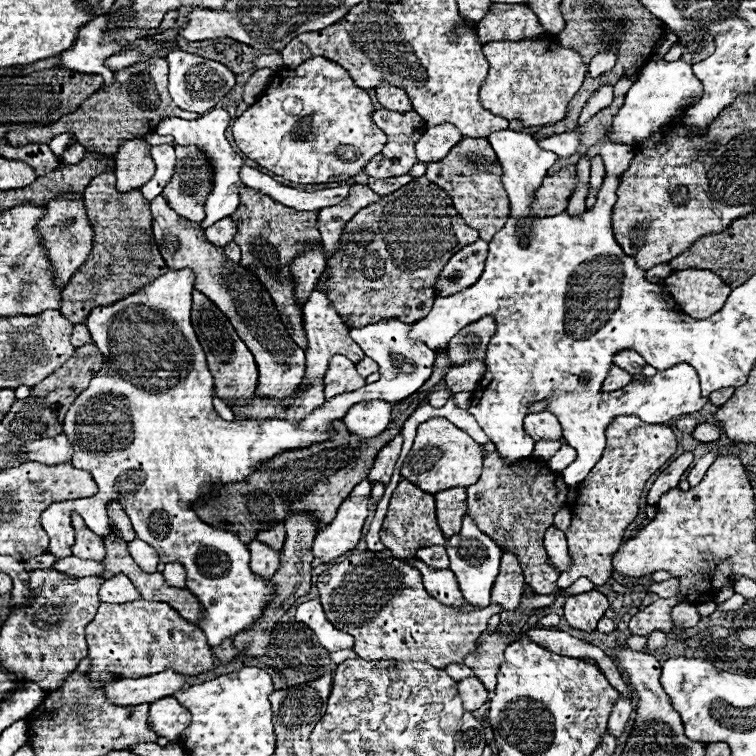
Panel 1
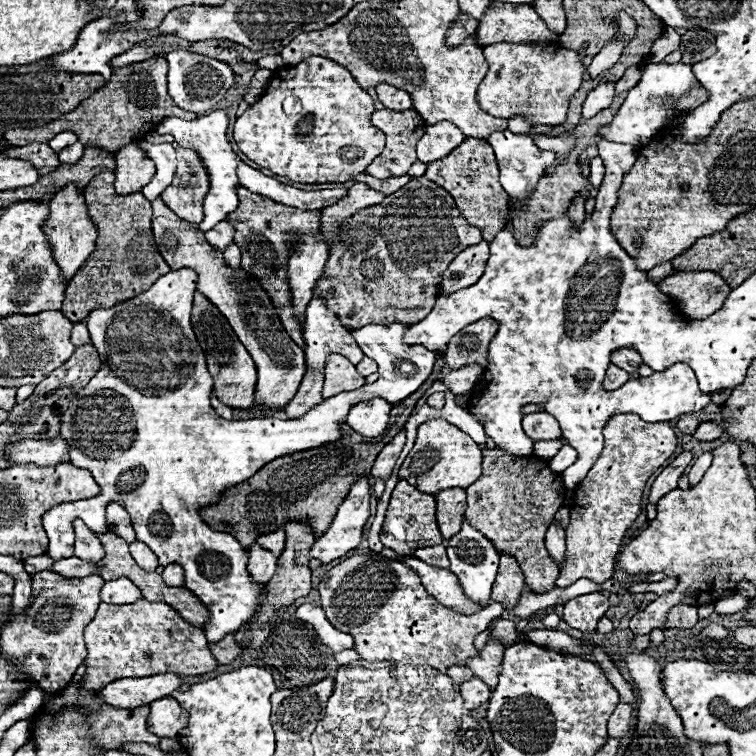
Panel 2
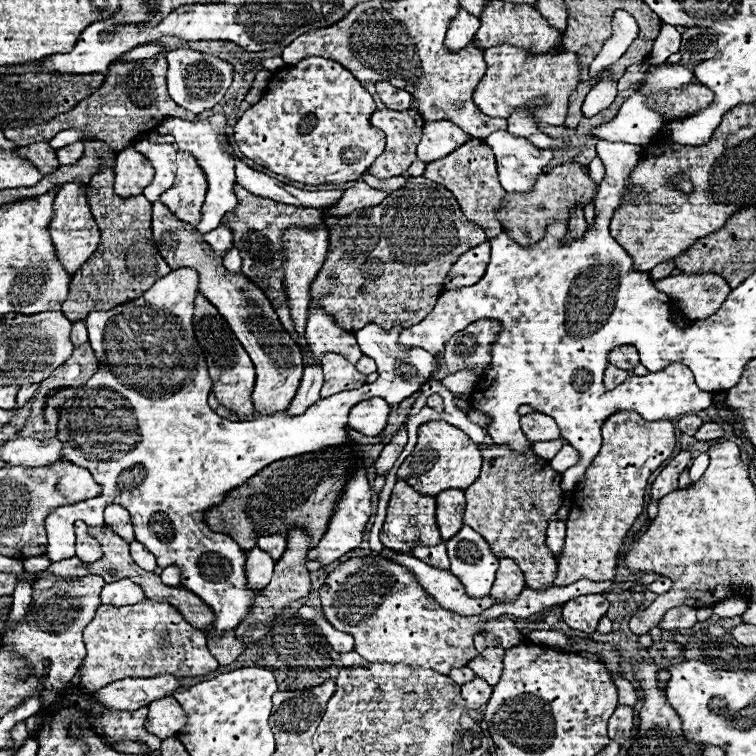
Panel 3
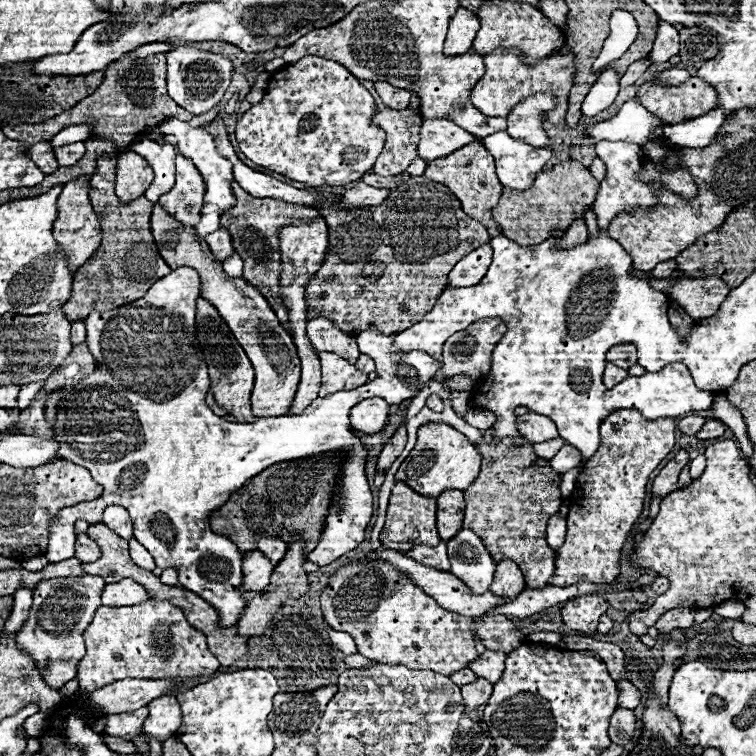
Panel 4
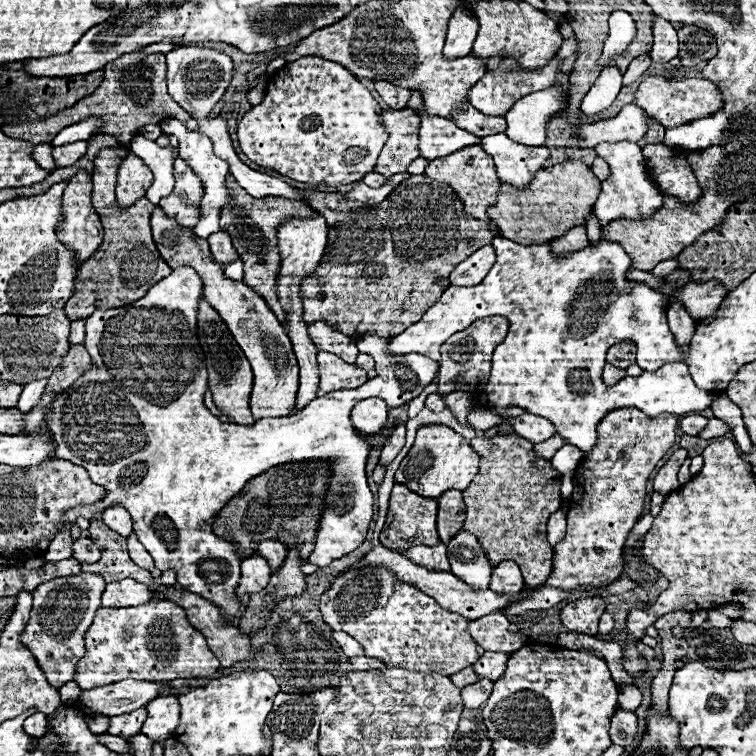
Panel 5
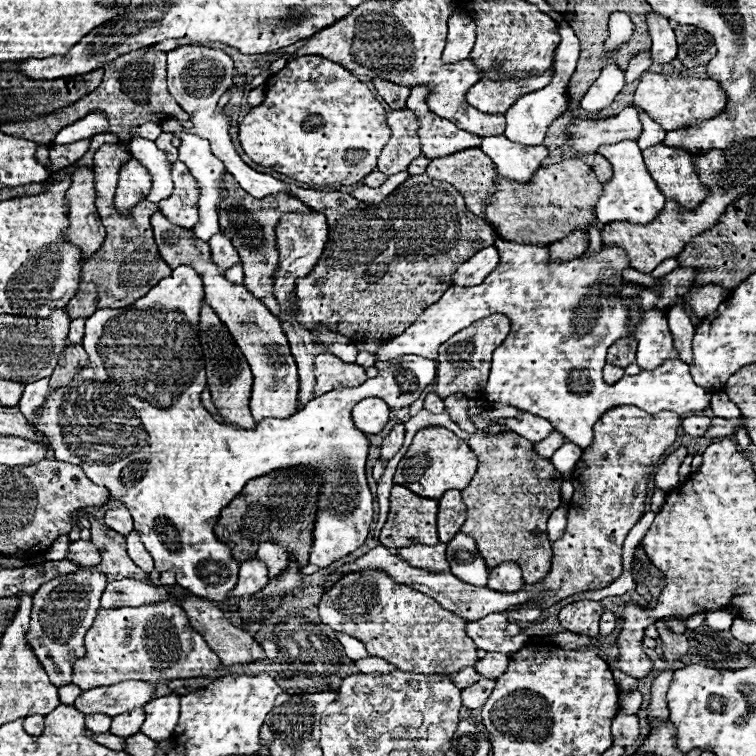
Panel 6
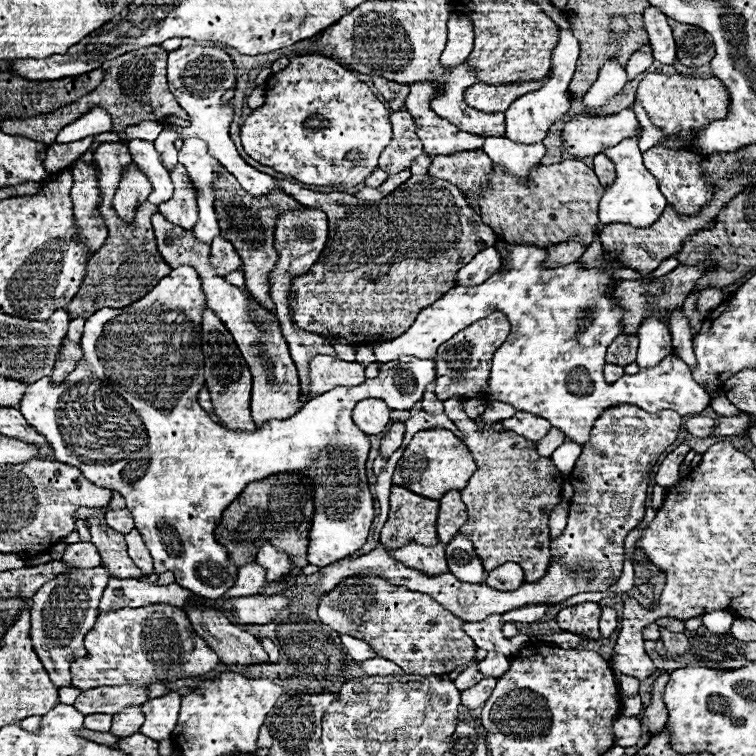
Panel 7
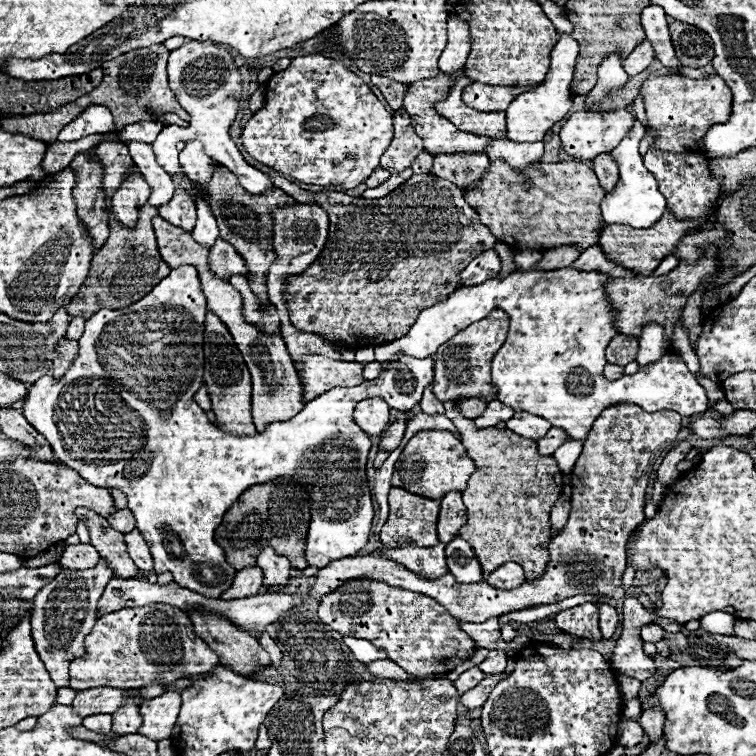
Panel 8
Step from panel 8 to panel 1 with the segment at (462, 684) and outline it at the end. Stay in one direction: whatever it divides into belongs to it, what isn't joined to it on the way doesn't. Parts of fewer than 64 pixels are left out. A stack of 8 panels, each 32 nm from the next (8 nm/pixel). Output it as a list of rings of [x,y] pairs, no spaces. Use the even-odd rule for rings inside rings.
[[[452,664],[452,666],[446,666],[444,670],[446,670],[446,674],[448,674],[450,678],[454,678],[456,682],[460,682],[460,680],[472,676],[472,670],[468,670],[468,666],[464,666],[464,664],[460,664],[460,666]]]

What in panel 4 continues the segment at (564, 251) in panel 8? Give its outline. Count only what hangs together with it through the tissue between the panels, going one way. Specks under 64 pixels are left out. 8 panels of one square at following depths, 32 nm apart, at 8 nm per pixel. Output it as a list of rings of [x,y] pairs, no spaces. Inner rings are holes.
[[[576,220],[568,230],[566,230],[566,234],[560,238],[560,240],[556,240],[556,248],[558,250],[570,250],[570,248],[574,248],[574,246],[578,246],[578,244],[586,244],[586,240],[588,240],[588,232],[586,232],[586,224],[584,224],[584,220]]]

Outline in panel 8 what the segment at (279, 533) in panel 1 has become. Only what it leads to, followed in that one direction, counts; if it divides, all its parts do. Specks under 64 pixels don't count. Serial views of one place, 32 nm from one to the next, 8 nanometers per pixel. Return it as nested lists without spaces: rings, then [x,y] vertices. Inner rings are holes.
[[[264,548],[264,550],[260,552],[256,564],[262,568],[262,574],[264,574],[264,584],[262,584],[260,592],[268,592],[270,586],[282,588],[282,586],[288,584],[290,570],[292,570],[288,558],[274,554],[274,550]]]

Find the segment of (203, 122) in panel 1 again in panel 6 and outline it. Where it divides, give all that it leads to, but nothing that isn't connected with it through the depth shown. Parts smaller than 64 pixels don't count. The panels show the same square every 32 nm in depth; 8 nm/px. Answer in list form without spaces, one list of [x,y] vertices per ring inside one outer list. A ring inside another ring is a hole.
[[[166,120],[166,122],[162,122],[162,130],[164,130],[164,132],[176,132],[178,138],[182,140],[180,154],[178,154],[178,156],[180,156],[180,162],[184,162],[184,164],[188,166],[190,174],[198,180],[198,186],[200,186],[200,200],[198,200],[198,204],[200,204],[200,222],[194,226],[194,234],[196,234],[196,238],[202,238],[202,240],[208,242],[214,234],[220,232],[216,206],[218,206],[218,202],[222,202],[222,196],[220,196],[222,190],[220,190],[218,182],[220,182],[222,174],[226,172],[226,170],[224,170],[224,164],[210,152],[208,140],[198,138],[198,136],[190,136],[190,134],[184,134],[184,128],[182,128],[176,120]]]

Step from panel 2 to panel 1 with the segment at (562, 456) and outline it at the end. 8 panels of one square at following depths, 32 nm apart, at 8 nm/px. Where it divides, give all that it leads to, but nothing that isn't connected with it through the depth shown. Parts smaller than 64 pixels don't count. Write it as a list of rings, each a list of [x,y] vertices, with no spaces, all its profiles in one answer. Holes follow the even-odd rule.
[[[564,444],[550,460],[548,460],[548,468],[550,470],[556,470],[556,472],[562,472],[564,468],[568,468],[572,462],[576,460],[576,450],[568,444]]]

